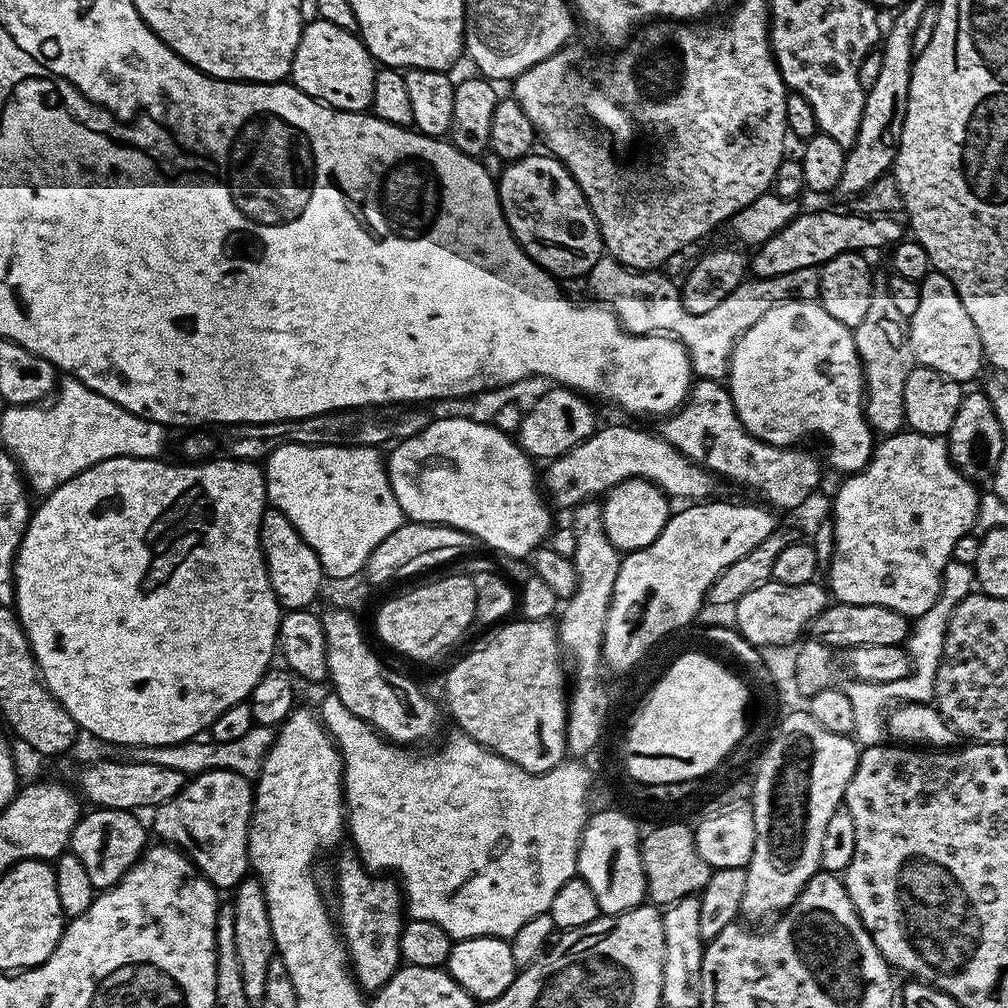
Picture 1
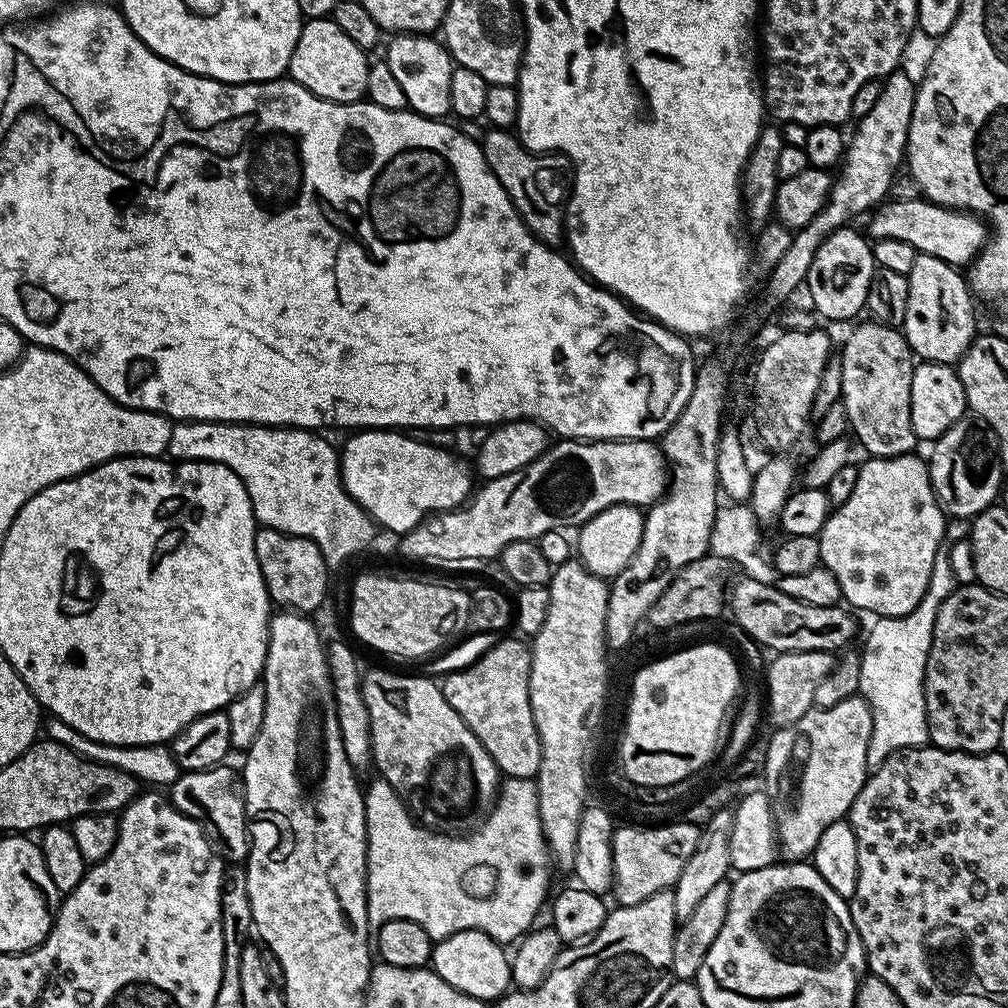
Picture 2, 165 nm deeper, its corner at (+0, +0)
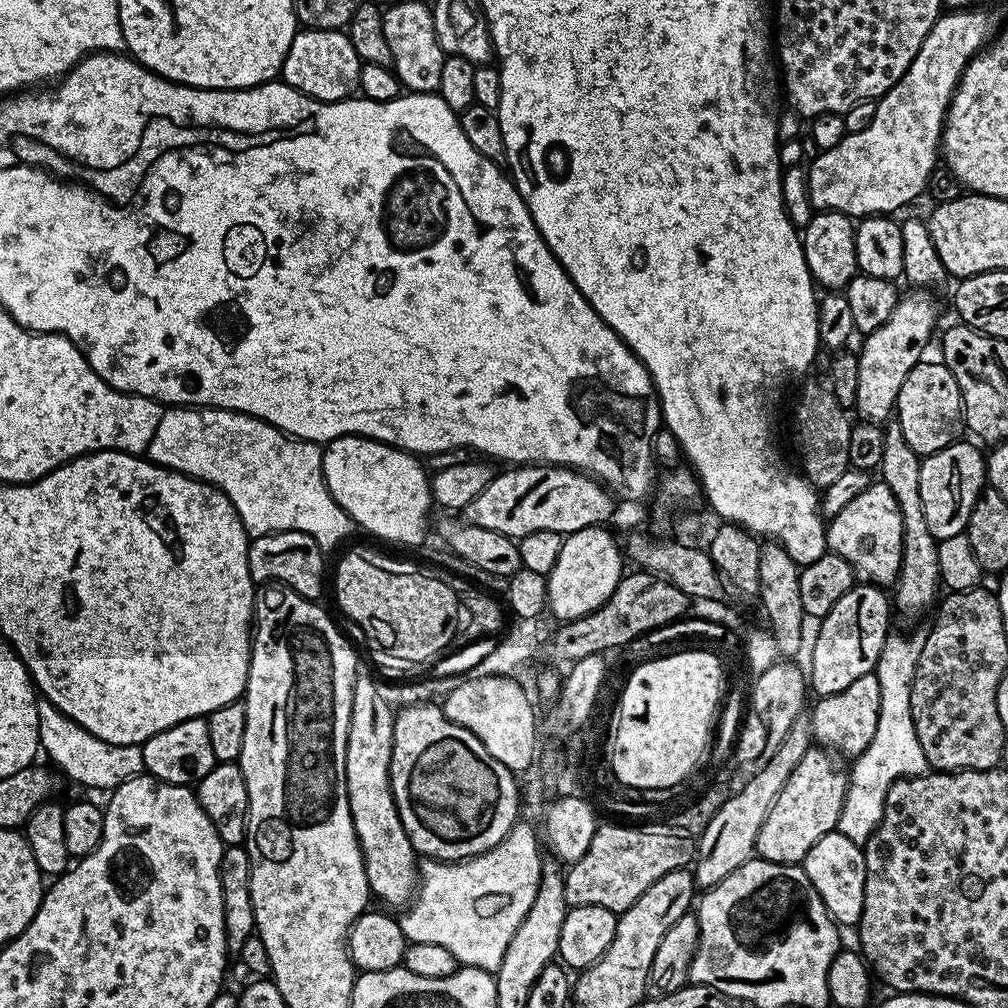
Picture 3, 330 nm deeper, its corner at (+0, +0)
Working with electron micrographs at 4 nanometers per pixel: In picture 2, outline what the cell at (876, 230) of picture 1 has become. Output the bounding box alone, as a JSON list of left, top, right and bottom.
[866,198,990,266]

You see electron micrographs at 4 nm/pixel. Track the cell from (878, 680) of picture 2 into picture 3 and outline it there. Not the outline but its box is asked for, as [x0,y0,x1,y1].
[837,631,929,846]

